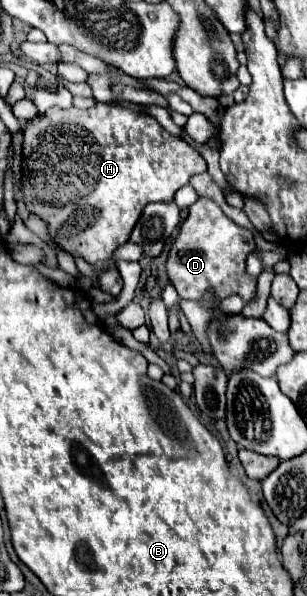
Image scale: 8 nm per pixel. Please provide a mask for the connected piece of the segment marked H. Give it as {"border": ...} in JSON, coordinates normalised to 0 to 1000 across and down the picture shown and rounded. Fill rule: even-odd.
{"border":[[[316,171],[309,178],[296,181],[160,181],[153,188],[140,191],[121,191],[107,201],[88,205],[88,211],[68,218],[75,221],[75,242],[68,242],[68,319],[75,319],[75,339],[88,346],[88,352],[114,362],[127,362],[147,376],[153,376],[153,393],[160,393],[160,403],[173,403],[199,419],[225,423],[231,430],[264,430],[277,440],[290,443],[309,443],[309,446],[329,446],[336,440],[349,440],[368,423],[407,409],[427,396],[427,386],[440,379],[440,372],[453,369],[466,349],[485,342],[485,339],[550,339],[564,336],[570,322],[603,312],[635,292],[655,292],[674,285],[674,272],[661,268],[661,262],[648,255],[635,255],[629,248],[616,248],[616,242],[603,242],[590,232],[550,225],[498,195],[472,195],[472,191],[453,191],[427,181],[407,181],[407,178],[362,178],[362,174],[342,174],[342,171]]]}

